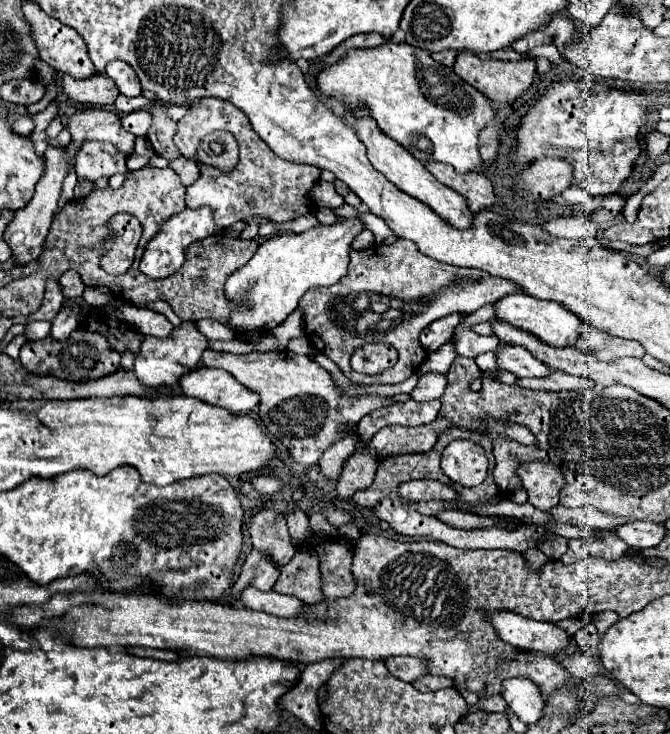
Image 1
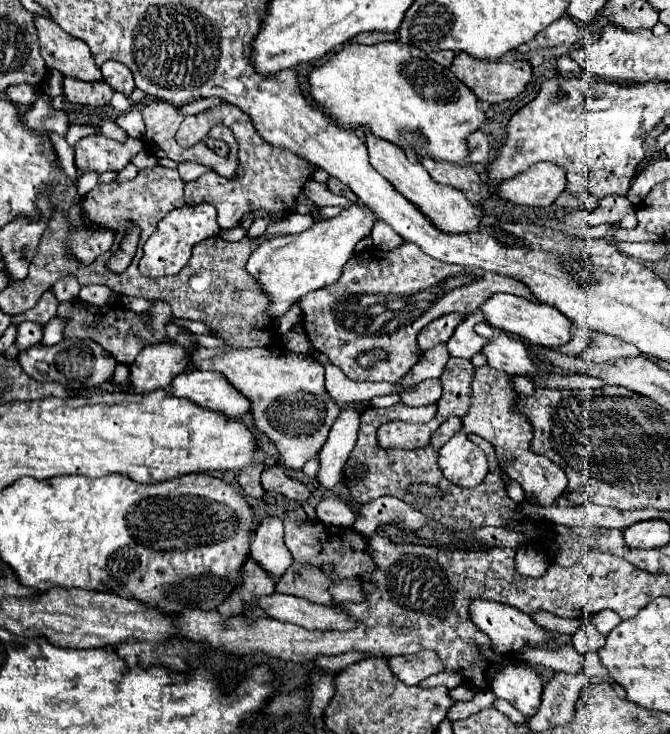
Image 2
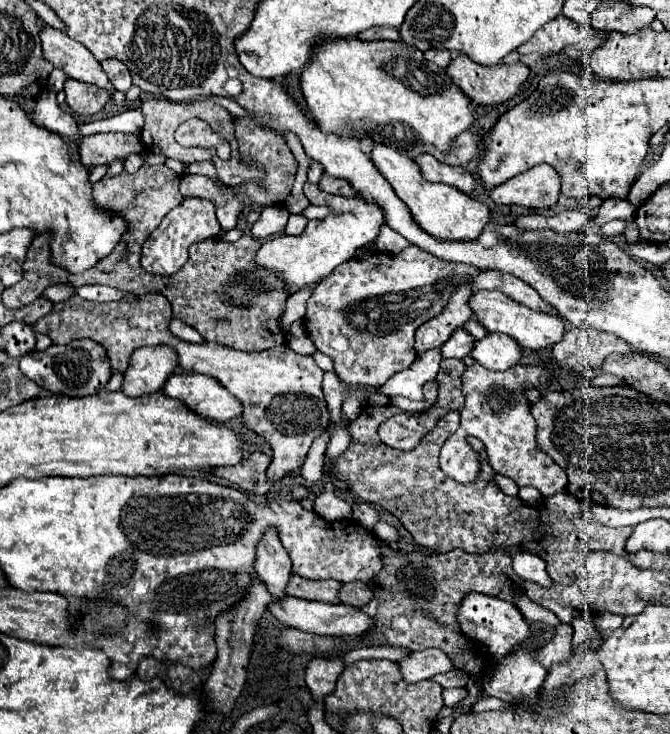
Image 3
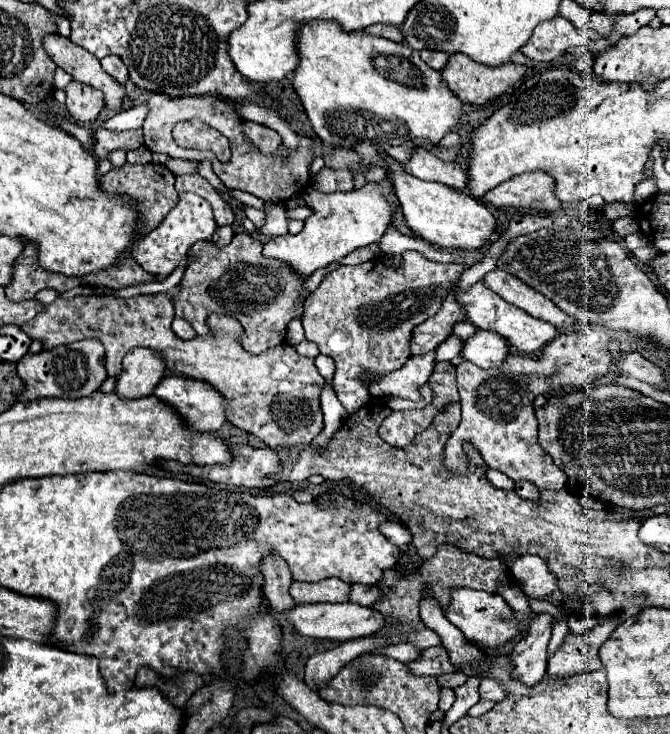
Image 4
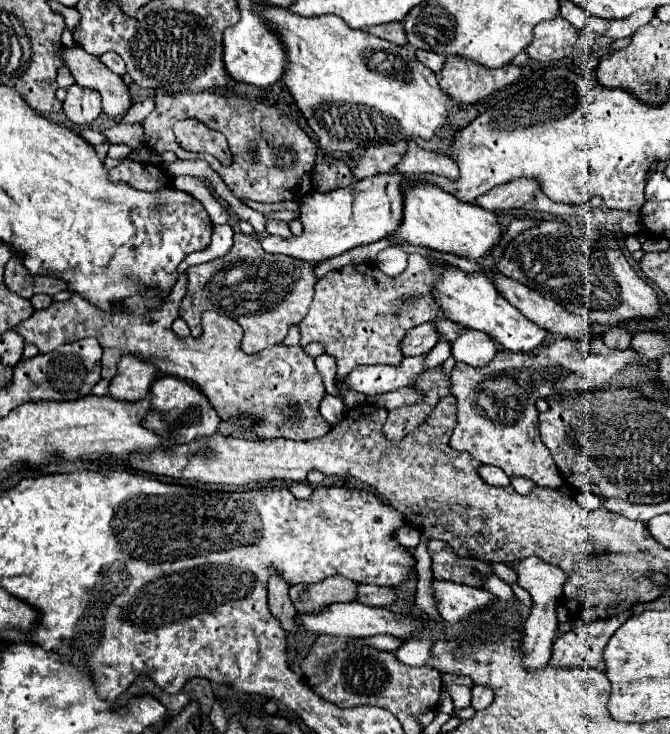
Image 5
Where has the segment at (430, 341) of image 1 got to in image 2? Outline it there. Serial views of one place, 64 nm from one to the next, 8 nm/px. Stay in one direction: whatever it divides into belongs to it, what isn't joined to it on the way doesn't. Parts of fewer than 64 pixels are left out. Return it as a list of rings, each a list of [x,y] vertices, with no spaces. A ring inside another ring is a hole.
[[[452,312],[452,314],[446,314],[442,318],[430,322],[418,335],[419,348],[422,352],[426,352],[438,344],[446,344],[462,320],[464,320],[464,314]]]

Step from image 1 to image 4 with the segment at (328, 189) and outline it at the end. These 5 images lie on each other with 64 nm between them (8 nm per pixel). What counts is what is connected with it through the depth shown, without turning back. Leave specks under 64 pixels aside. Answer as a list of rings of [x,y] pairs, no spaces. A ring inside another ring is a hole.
[[[386,178],[380,182],[368,182],[366,186],[346,194],[342,192],[322,194],[314,186],[306,186],[304,200],[310,208],[314,208],[314,214],[306,218],[304,230],[296,236],[270,238],[262,250],[266,258],[286,262],[294,270],[294,274],[298,274],[300,278],[308,278],[316,270],[326,268],[334,262],[340,262],[344,256],[348,256],[356,248],[378,242],[380,236],[390,226],[394,206],[398,204],[394,190]]]

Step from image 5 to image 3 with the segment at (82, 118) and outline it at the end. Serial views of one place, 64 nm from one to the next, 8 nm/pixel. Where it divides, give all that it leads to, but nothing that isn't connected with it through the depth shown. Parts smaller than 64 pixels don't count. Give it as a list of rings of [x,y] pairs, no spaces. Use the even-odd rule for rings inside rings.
[[[72,78],[66,80],[64,92],[66,92],[66,104],[78,114],[94,114],[102,110],[104,104],[110,100],[110,94],[104,88],[78,82]]]

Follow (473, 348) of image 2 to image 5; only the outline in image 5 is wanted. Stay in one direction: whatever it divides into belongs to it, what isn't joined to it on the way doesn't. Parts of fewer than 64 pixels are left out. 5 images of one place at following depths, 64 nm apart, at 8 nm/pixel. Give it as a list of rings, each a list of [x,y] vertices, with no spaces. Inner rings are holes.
[[[440,340],[428,354],[426,354],[426,368],[434,368],[444,364],[444,360],[450,358],[450,344],[446,340]]]

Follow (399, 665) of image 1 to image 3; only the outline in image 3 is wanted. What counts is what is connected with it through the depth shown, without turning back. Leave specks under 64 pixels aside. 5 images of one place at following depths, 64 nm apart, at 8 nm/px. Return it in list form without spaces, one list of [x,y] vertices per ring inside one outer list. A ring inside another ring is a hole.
[[[436,648],[412,652],[406,658],[398,660],[396,664],[402,672],[402,678],[408,684],[422,682],[422,680],[428,680],[440,672],[450,670],[450,660],[446,660],[446,654],[442,654],[442,650],[436,650]]]

